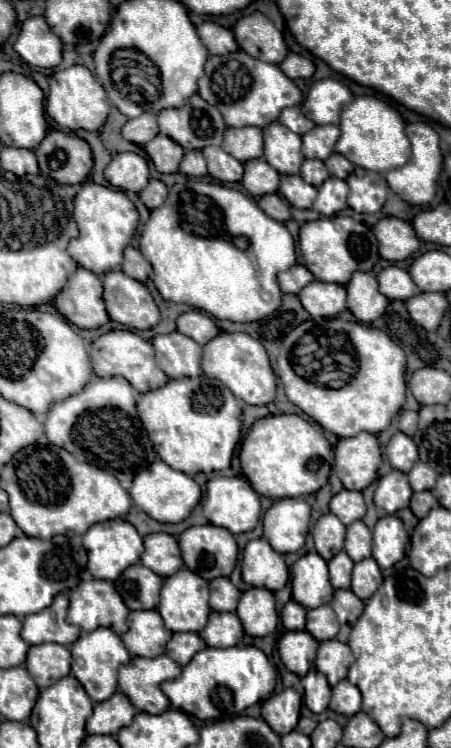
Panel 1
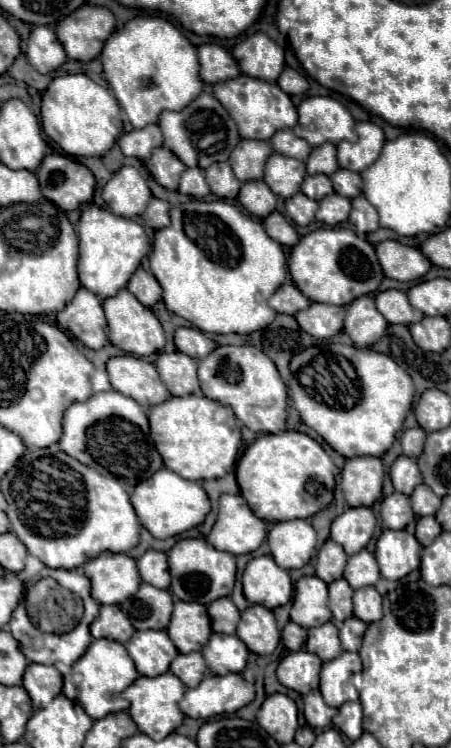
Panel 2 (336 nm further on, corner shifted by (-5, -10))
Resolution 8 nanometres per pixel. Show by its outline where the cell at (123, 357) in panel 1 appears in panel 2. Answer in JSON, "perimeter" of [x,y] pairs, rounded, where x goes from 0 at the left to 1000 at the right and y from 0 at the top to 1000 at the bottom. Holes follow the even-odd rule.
{"perimeter":[[[251,477],[237,485],[237,499],[251,520],[299,533],[313,544],[339,544],[375,533],[375,523],[353,507],[344,488],[308,477]]]}

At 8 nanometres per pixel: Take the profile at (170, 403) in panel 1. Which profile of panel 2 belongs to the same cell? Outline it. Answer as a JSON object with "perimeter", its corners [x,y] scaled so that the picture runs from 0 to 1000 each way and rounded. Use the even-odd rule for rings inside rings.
{"perimeter":[[[415,528],[415,531],[375,531],[366,539],[335,544],[330,549],[335,587],[370,627],[388,630],[406,640],[481,640],[499,638],[503,630],[521,622],[525,603],[534,595],[534,566],[512,547],[468,536],[459,531]]]}

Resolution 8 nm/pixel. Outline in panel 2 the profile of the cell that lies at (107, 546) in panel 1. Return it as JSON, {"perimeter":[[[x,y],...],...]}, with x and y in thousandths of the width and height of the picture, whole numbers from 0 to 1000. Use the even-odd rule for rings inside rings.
{"perimeter":[[[233,737],[184,755],[202,777],[202,798],[224,809],[264,809],[299,795],[313,771],[299,747],[277,739]]]}

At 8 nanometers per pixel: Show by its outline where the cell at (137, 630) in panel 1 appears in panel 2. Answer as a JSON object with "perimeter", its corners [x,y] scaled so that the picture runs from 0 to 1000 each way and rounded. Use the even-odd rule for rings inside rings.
{"perimeter":[[[304,844],[277,862],[308,902],[344,905],[375,897],[379,884],[397,876],[370,844]]]}

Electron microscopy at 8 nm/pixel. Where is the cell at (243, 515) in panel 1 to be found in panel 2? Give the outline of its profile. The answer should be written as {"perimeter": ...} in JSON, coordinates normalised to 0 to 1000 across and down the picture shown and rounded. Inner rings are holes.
{"perimeter":[[[490,662],[481,697],[459,715],[459,723],[512,742],[557,739],[588,721],[588,699],[561,689],[534,662]]]}

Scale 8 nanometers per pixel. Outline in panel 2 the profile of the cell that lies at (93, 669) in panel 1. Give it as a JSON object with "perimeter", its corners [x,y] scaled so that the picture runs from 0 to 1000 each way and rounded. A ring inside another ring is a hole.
{"perimeter":[[[211,854],[188,876],[162,886],[157,900],[140,905],[140,929],[166,934],[166,940],[175,940],[193,956],[202,956],[202,961],[228,961],[242,953],[286,948],[286,940],[268,934],[264,926],[277,924],[304,905],[308,900],[299,897],[299,886],[290,886],[290,878],[268,860]]]}

